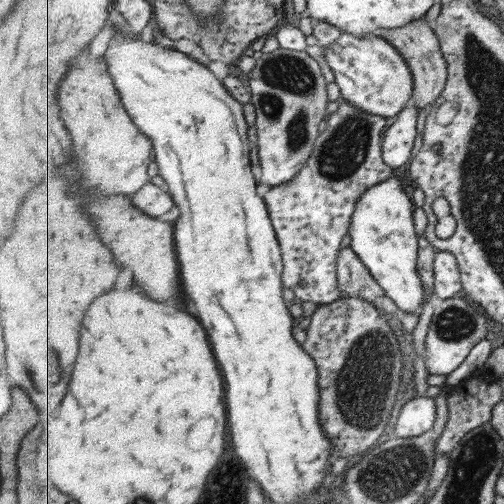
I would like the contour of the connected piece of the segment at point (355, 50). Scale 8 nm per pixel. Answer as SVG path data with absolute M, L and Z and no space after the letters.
M343 32L340 38L324 49L324 58L334 72L334 82L339 86L342 98L359 110L384 116L390 121L411 105L415 89L413 73L391 41L382 36L358 38L349 32Z

